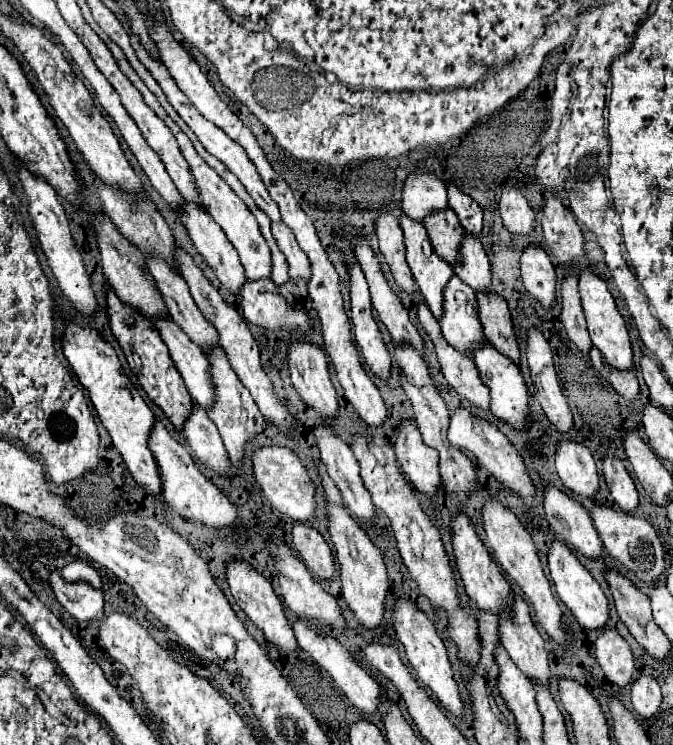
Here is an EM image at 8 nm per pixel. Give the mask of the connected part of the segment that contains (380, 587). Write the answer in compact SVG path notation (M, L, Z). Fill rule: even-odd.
M320 466L320 476L322 476L322 484L326 490L326 502L328 502L328 528L332 534L332 542L336 548L336 558L340 562L340 578L342 578L342 596L348 604L348 608L356 614L358 622L374 632L376 628L382 626L382 616L384 616L384 604L386 604L386 596L388 596L388 588L390 588L390 580L388 580L388 572L382 560L380 550L370 542L368 534L360 528L360 524L348 514L348 510L344 510L340 494L336 490L336 484L328 478L326 468Z

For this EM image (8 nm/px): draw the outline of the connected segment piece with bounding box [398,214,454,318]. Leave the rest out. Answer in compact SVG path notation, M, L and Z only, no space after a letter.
M402 214L398 220L404 238L406 238L406 260L414 274L414 280L436 318L444 314L444 286L454 276L452 266L448 266L438 254L432 250L428 242L428 234L420 222L412 222L408 216Z

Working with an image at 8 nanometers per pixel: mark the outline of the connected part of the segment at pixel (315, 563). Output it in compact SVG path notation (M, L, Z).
M294 524L292 528L294 536L294 548L298 550L300 558L304 560L306 568L324 580L334 578L336 566L334 566L334 554L328 546L328 542L322 538L322 534L306 524Z

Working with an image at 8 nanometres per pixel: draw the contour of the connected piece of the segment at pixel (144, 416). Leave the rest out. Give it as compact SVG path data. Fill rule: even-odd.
M68 326L66 336L64 336L64 354L76 372L78 380L82 386L88 390L90 400L94 404L94 410L108 430L114 446L120 450L122 460L126 468L130 470L132 478L136 480L138 486L146 492L146 496L160 496L162 494L162 476L160 468L156 464L156 458L152 450L148 448L150 434L154 430L156 418L140 392L134 388L134 384L128 380L128 376L122 370L122 364L114 352L114 348L102 340L98 334L92 334L88 328L76 328Z

